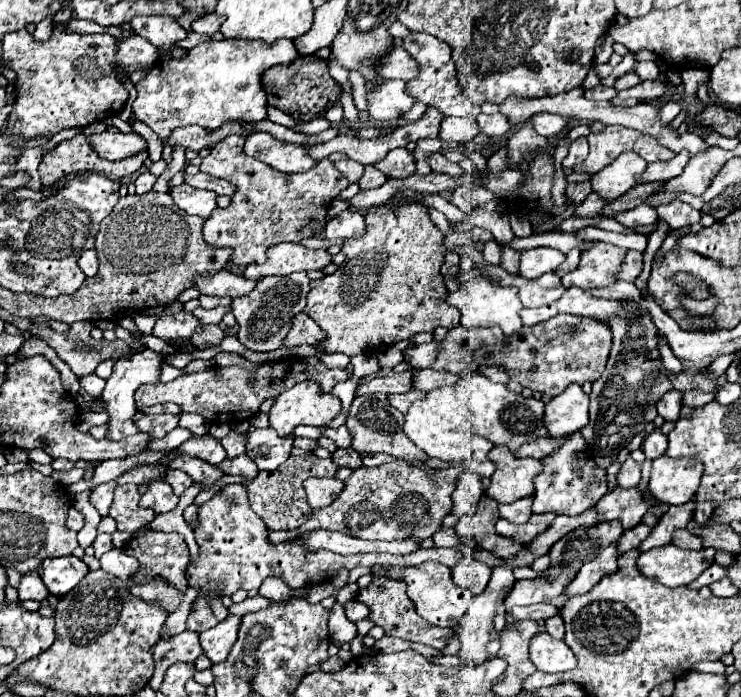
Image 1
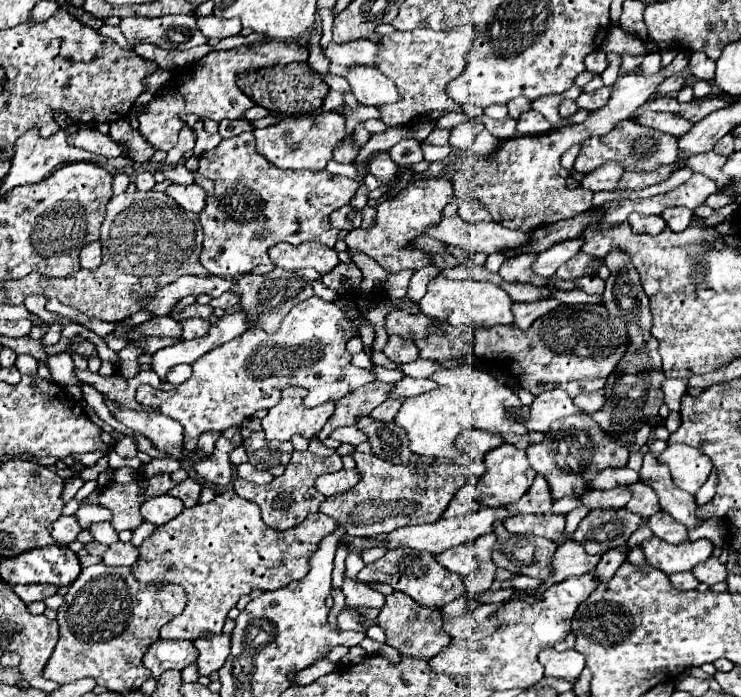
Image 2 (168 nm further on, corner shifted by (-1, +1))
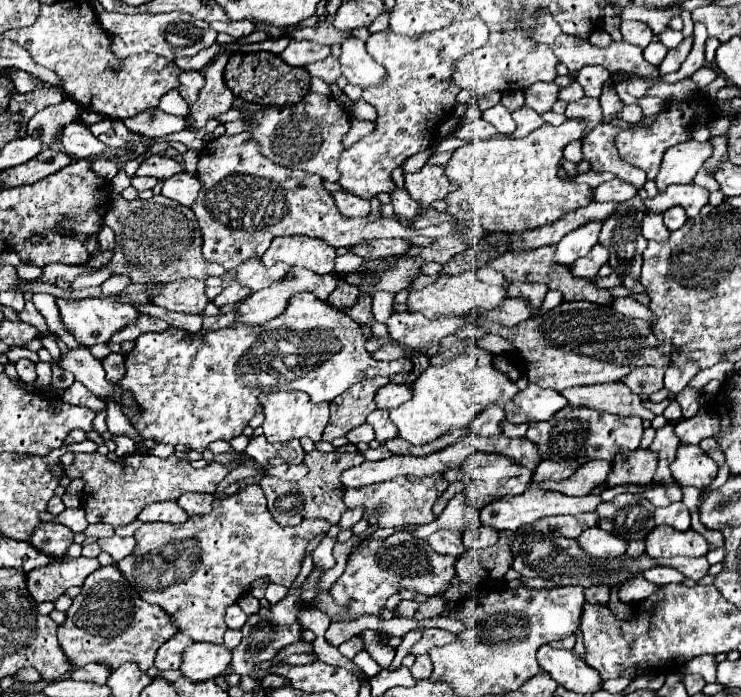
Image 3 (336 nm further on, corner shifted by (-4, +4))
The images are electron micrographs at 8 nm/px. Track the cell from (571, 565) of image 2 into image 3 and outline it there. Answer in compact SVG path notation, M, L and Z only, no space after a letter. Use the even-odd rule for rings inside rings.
M588 528L576 538L580 550L592 560L614 560L626 552L626 542L604 530Z

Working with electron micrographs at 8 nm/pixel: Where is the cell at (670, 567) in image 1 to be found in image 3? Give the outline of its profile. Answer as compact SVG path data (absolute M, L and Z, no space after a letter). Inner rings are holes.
M656 526L646 536L646 554L650 558L674 558L674 556L706 556L710 550L708 540L694 532L678 532L670 526Z

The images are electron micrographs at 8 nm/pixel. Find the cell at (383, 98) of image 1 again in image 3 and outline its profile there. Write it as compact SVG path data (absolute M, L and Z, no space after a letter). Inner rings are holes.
M354 36L348 38L348 42L344 42L340 64L342 64L342 76L350 84L358 84L362 88L378 86L378 82L382 84L386 78L384 68L366 52L364 42Z

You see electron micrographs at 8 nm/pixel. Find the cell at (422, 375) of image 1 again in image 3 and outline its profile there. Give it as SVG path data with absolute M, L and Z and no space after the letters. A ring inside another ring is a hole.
M388 384L376 392L376 406L392 410L410 398L412 398L412 384Z

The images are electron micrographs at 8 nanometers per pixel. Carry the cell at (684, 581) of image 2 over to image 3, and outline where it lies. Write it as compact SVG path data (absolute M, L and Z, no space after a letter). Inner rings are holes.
M656 566L656 568L650 568L644 572L644 578L648 578L648 582L654 582L654 584L682 584L686 578L682 572L678 572L676 568L672 566Z

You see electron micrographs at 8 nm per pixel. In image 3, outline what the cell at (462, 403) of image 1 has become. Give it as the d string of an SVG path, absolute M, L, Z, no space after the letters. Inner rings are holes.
M472 344L462 356L438 368L428 366L416 378L412 388L412 400L390 410L390 418L398 426L400 438L408 440L414 446L434 442L454 428L468 428L472 418L490 406L500 406L504 412L516 412L516 384L492 366L492 354L482 350L478 344Z

